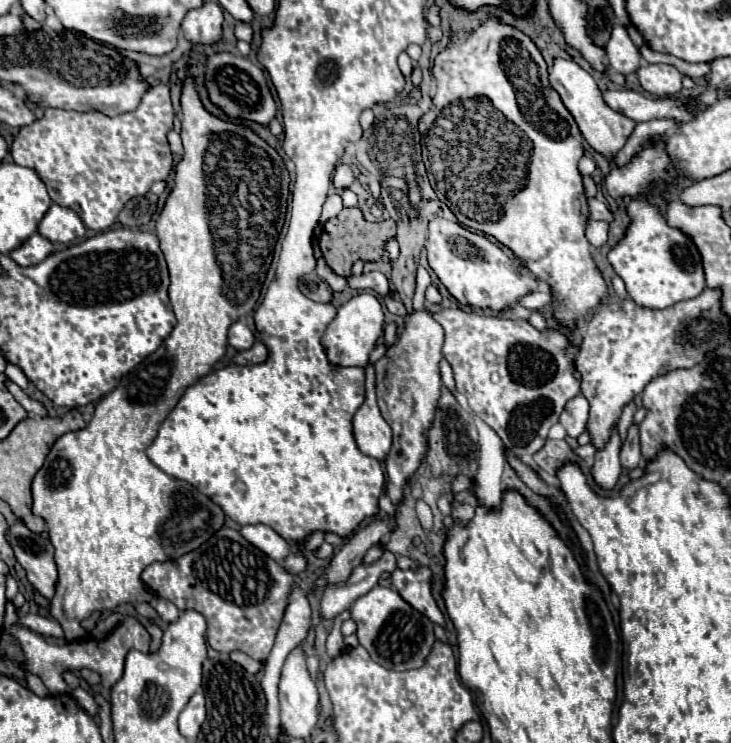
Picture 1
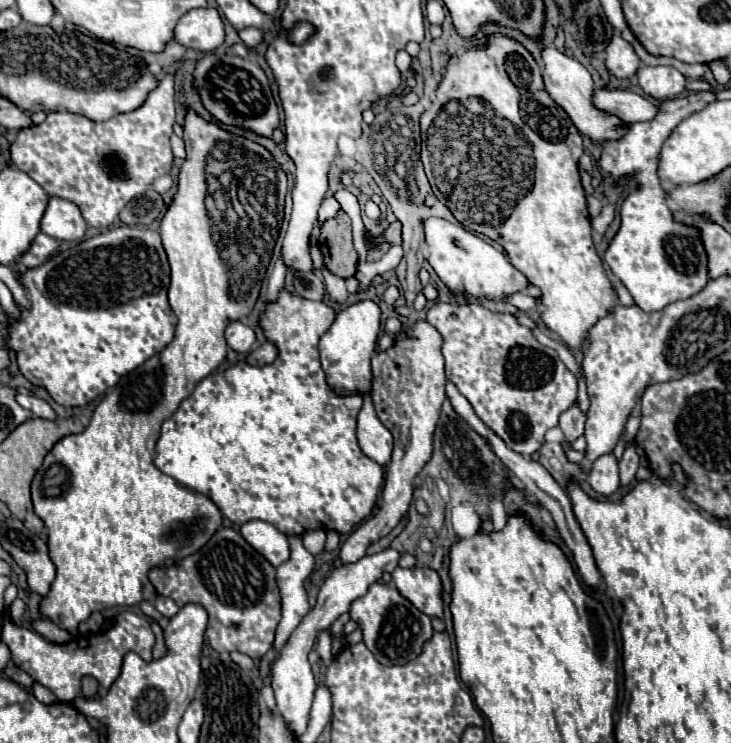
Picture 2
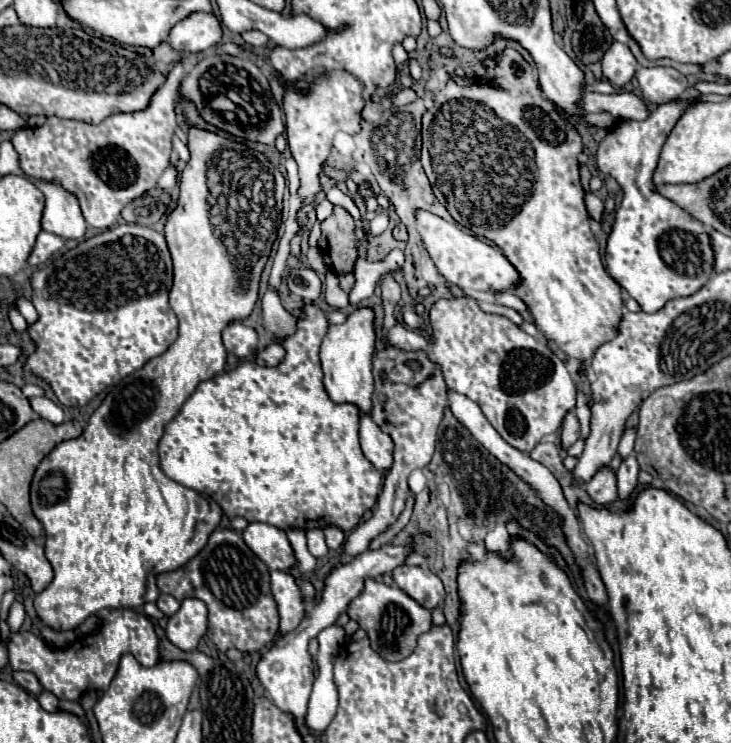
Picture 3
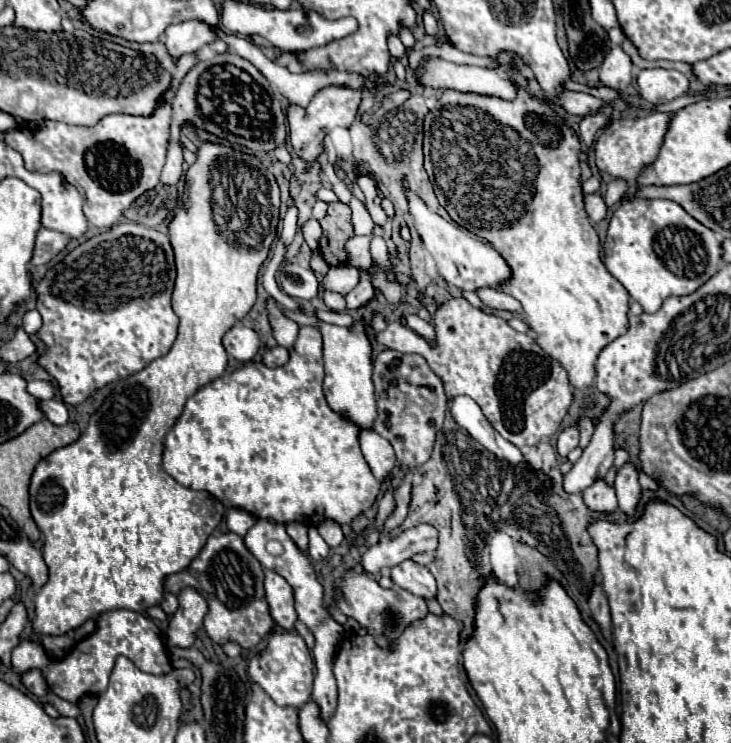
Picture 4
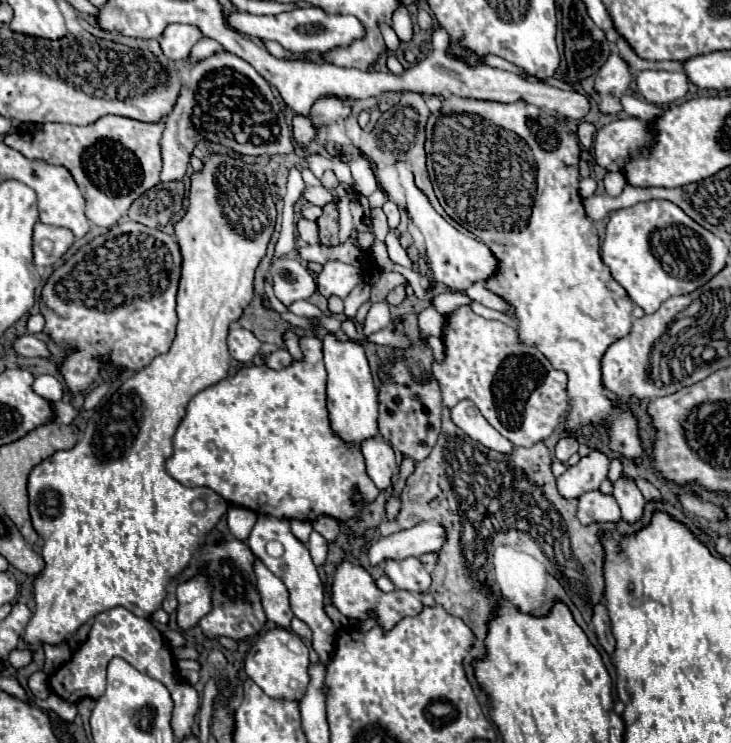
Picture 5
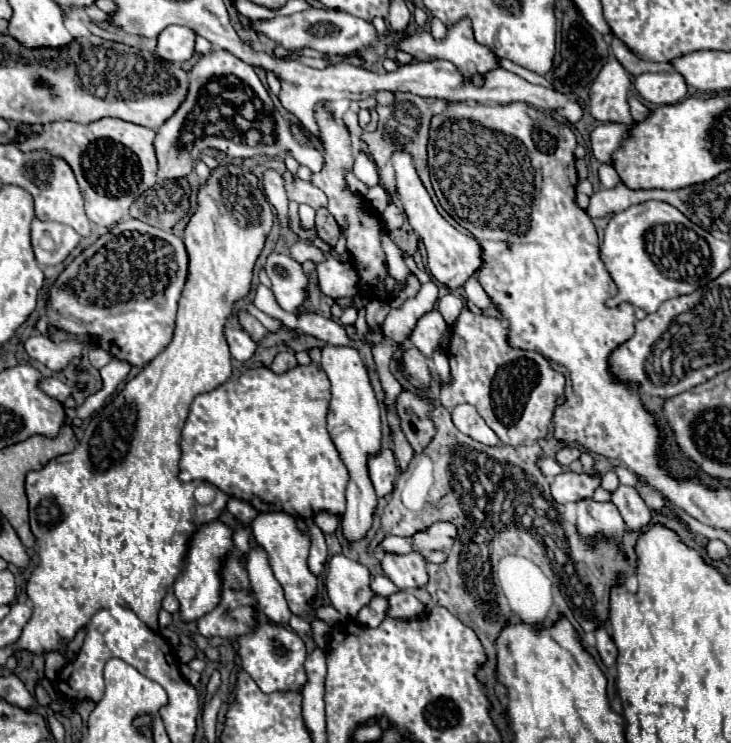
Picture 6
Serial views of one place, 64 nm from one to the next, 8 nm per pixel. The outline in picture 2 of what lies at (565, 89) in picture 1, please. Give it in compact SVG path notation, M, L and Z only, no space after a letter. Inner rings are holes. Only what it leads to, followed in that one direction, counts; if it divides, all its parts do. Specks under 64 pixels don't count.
M542 46L540 54L542 54L542 62L544 62L544 66L542 66L544 90L570 116L574 126L584 136L588 136L592 142L604 142L606 138L618 138L618 134L622 134L622 126L626 126L626 124L620 118L614 118L614 114L606 114L606 112L594 110L594 106L590 106L590 94L594 92L594 82L592 82L590 72L580 62L564 56L556 48Z

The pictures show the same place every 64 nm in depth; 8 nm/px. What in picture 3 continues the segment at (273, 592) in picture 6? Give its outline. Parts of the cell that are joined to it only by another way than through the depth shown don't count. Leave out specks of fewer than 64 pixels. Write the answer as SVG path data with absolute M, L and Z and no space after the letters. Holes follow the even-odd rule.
M276 570L270 572L270 590L280 616L280 634L288 634L304 618L304 604L298 584L294 582L294 578L290 578L290 574Z

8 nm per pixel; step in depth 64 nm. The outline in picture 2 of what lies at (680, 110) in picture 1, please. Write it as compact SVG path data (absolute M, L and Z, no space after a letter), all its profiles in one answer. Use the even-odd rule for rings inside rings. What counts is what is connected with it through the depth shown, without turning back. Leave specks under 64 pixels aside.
M594 90L592 106L618 116L622 122L646 122L654 118L658 108L632 90Z

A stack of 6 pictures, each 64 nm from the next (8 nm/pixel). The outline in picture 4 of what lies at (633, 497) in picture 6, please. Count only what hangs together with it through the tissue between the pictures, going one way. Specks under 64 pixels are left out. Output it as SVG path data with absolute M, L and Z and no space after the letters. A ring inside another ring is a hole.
M624 464L618 470L614 490L616 490L616 496L618 496L620 510L626 516L634 516L638 502L640 502L640 496L642 496L642 490L640 490L640 484L638 484L638 472L636 472L634 464Z

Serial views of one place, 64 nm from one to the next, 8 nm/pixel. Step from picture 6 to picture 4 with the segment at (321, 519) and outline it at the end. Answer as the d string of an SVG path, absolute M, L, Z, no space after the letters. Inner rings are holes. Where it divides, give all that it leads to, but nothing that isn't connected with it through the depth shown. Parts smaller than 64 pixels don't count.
M324 520L324 522L320 522L320 524L316 526L316 530L320 532L320 536L326 540L326 544L328 544L330 548L340 546L340 542L342 542L342 538L344 538L340 526L338 526L334 520Z

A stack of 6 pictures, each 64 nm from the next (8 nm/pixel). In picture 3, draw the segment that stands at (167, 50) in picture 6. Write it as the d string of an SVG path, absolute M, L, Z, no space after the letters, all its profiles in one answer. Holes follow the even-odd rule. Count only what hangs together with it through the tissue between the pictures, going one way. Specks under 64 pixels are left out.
M190 14L190 18L184 18L178 22L170 34L168 44L180 52L204 52L216 44L220 44L222 38L222 26L212 14Z

